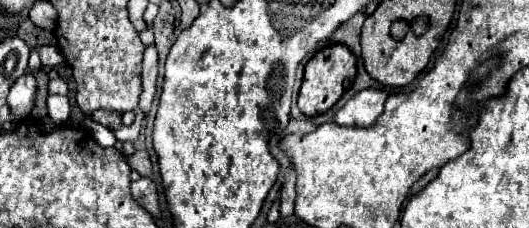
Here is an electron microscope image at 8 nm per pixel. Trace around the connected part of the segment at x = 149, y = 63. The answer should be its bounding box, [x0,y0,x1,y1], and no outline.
[139,47,157,115]

